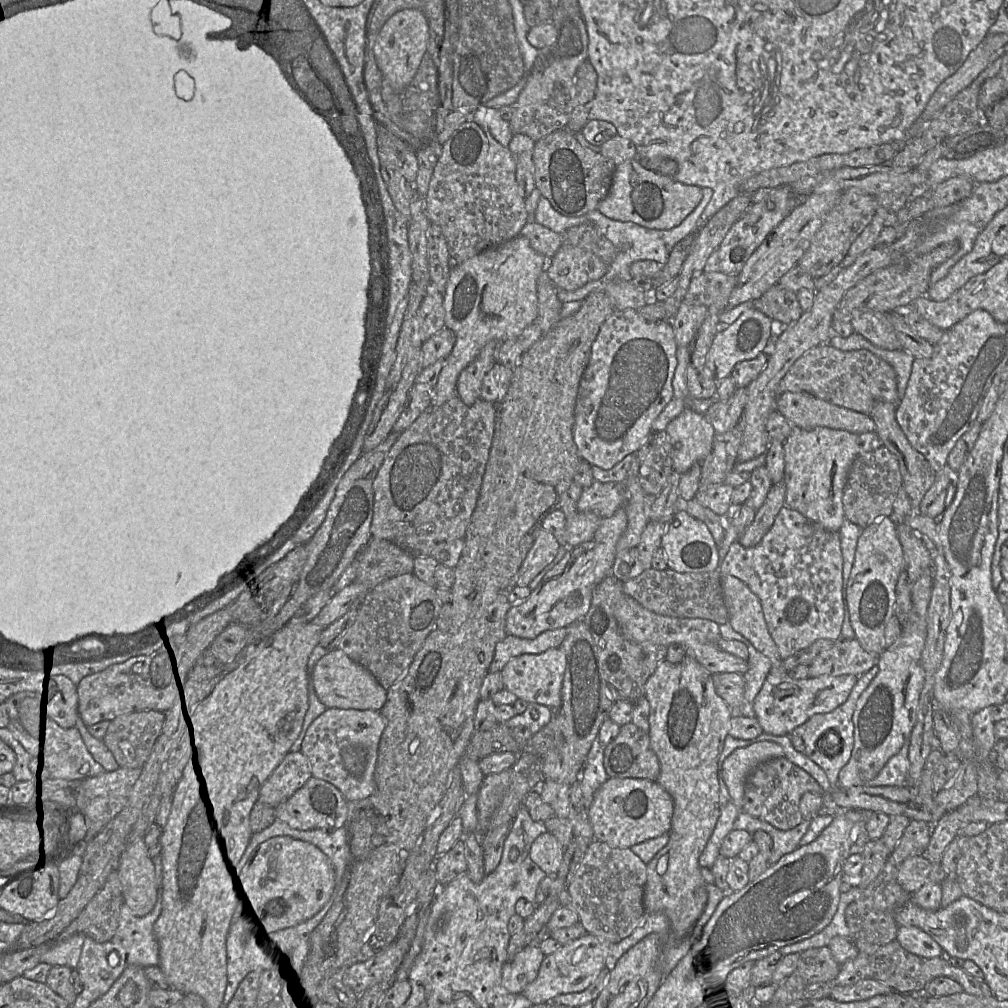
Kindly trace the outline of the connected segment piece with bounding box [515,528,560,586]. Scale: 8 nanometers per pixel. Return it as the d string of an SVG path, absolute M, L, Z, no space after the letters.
M541 528L518 570L515 585L528 586L531 580L553 561L559 547L556 538Z

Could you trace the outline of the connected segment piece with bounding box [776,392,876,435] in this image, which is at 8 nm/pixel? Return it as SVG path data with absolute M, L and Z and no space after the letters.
M783 392L776 403L777 411L801 429L826 427L857 435L876 432L875 423L869 415L831 404L805 392Z

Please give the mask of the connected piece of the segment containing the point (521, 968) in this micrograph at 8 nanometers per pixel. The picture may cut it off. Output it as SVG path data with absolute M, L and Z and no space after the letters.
M538 943L526 946L502 966L502 985L512 994L522 994L538 975L545 955Z

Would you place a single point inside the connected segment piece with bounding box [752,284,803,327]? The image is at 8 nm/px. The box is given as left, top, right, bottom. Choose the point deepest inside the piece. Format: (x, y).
(779, 304)

